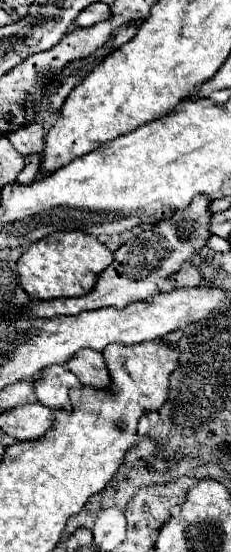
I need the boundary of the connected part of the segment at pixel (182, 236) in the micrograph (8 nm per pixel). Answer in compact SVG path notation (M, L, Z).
M197 195L191 205L183 211L173 211L167 219L155 223L151 229L141 231L133 241L123 243L115 251L113 263L97 277L95 287L83 297L71 299L51 299L51 301L33 301L29 307L29 315L33 317L57 317L57 315L77 315L89 309L101 307L117 307L123 309L131 301L143 301L155 293L159 293L159 281L169 279L175 271L181 269L183 263L193 261L197 253L207 245L211 237L211 219L209 211L211 201L207 195Z

